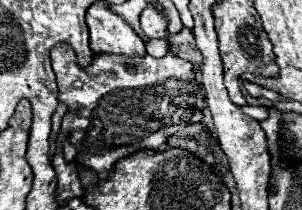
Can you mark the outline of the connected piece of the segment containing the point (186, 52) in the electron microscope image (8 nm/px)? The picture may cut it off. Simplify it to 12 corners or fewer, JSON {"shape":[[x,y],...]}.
{"shape":[[189,28],[169,34],[169,52],[193,62],[199,80],[203,56]]}

